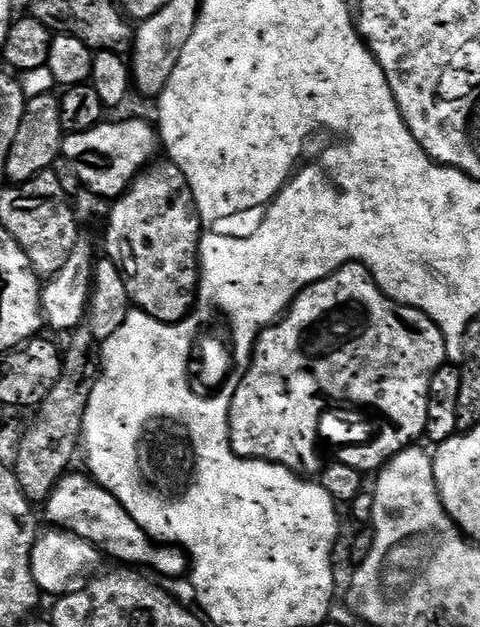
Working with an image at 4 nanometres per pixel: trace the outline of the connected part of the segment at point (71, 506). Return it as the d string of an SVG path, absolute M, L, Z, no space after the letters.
M69 474L60 480L60 485L52 491L46 501L48 516L57 529L72 532L78 538L99 548L105 557L113 556L124 566L139 566L141 569L153 568L160 576L184 576L190 572L190 557L182 548L157 542L130 518L130 514L105 488L100 487L91 475L75 476Z

